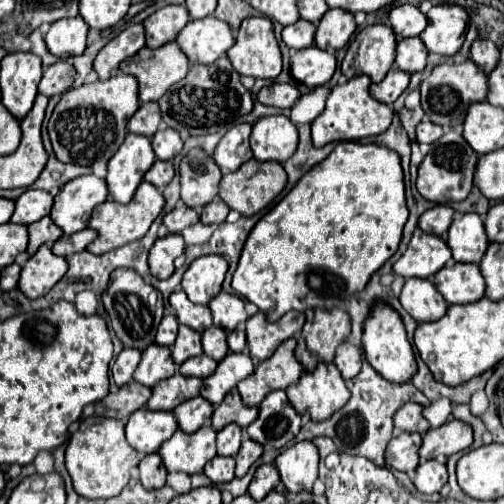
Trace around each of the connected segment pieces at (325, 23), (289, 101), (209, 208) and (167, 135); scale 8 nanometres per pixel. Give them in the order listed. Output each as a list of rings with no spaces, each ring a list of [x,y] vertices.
[[[329,9],[319,27],[317,27],[317,33],[315,33],[315,45],[319,49],[325,49],[325,51],[337,51],[337,49],[343,49],[351,35],[355,33],[357,29],[357,23],[355,23],[355,17],[345,11],[345,9]]]
[[[273,83],[271,87],[263,87],[257,93],[257,101],[263,105],[279,107],[279,109],[289,109],[293,103],[301,97],[301,93],[293,85],[283,85],[283,83]]]
[[[215,199],[215,201],[211,201],[209,205],[203,207],[201,221],[205,225],[221,225],[225,221],[227,213],[229,213],[229,207],[221,199]]]
[[[169,127],[157,131],[153,135],[151,143],[153,143],[153,149],[155,149],[157,159],[175,159],[181,153],[181,149],[183,149],[181,135],[177,131],[169,129]]]

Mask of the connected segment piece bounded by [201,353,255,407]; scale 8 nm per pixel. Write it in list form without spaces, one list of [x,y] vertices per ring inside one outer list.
[[[229,353],[223,361],[219,361],[217,373],[203,379],[201,395],[213,403],[215,407],[223,401],[223,397],[237,387],[239,381],[253,375],[255,365],[249,353]]]

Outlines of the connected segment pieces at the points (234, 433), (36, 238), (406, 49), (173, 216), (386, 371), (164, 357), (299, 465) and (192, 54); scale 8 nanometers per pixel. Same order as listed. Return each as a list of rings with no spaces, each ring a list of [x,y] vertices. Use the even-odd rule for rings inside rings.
[[[229,423],[217,431],[217,455],[235,455],[241,445],[241,427]]]
[[[51,217],[39,219],[37,223],[29,225],[29,247],[27,247],[27,253],[29,253],[29,255],[35,255],[37,249],[39,249],[43,243],[53,245],[61,235],[63,235],[63,231],[53,223]]]
[[[411,37],[411,39],[401,39],[397,43],[397,67],[405,73],[415,73],[423,71],[427,65],[427,47],[421,41],[421,37]]]
[[[191,207],[173,209],[163,217],[163,225],[169,229],[169,233],[181,233],[185,227],[195,223],[199,223],[199,213]]]
[[[383,299],[373,303],[373,309],[363,325],[363,351],[365,351],[365,359],[371,363],[371,367],[389,381],[395,381],[395,383],[409,381],[413,377],[413,373],[417,371],[417,361],[413,355],[411,343],[407,339],[407,331],[401,321],[401,315]]]
[[[153,343],[143,351],[141,363],[133,373],[133,379],[141,385],[155,387],[159,381],[169,379],[171,375],[175,375],[175,363],[171,359],[169,347]]]
[[[311,441],[295,443],[293,447],[279,453],[279,457],[275,459],[275,467],[289,493],[311,491],[319,467],[317,447]]]
[[[205,17],[189,21],[177,35],[177,43],[191,63],[211,65],[227,53],[227,49],[235,43],[235,37],[225,21],[217,17]]]

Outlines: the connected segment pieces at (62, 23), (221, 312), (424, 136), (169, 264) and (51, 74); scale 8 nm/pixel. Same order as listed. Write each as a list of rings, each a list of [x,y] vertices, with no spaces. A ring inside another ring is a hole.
[[[79,15],[73,19],[59,19],[59,21],[51,23],[51,27],[45,35],[47,49],[59,59],[77,57],[85,51],[87,29],[89,29],[87,23]]]
[[[221,291],[217,297],[209,301],[209,309],[213,313],[213,323],[225,331],[237,329],[237,325],[247,321],[245,303],[237,295],[229,295]]]
[[[431,121],[417,125],[417,143],[435,143],[443,135],[443,129]]]
[[[167,235],[153,243],[149,251],[149,269],[157,279],[167,279],[173,275],[173,261],[185,251],[185,241],[181,235]]]
[[[57,61],[43,73],[43,79],[39,83],[39,93],[51,97],[57,93],[65,93],[75,81],[75,67],[67,61]]]

